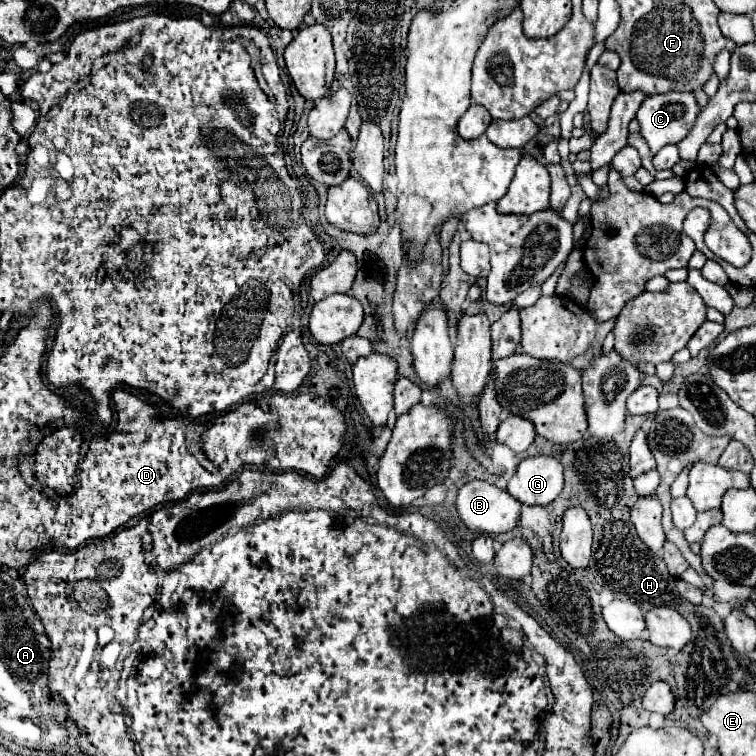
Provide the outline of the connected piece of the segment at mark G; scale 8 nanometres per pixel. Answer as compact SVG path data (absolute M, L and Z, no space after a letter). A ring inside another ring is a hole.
M527 457L507 483L509 495L525 505L549 505L563 489L563 467L555 457Z

